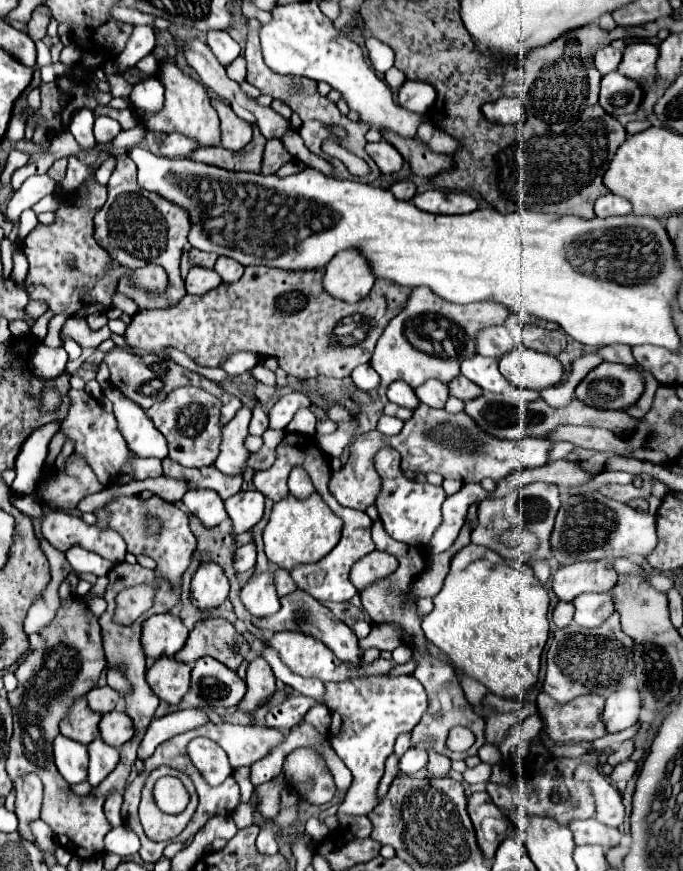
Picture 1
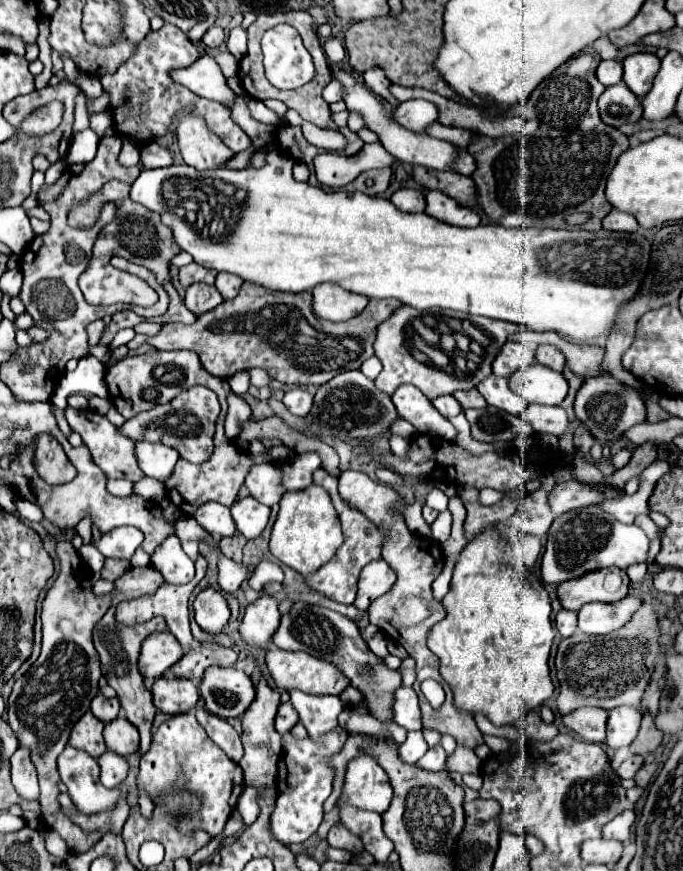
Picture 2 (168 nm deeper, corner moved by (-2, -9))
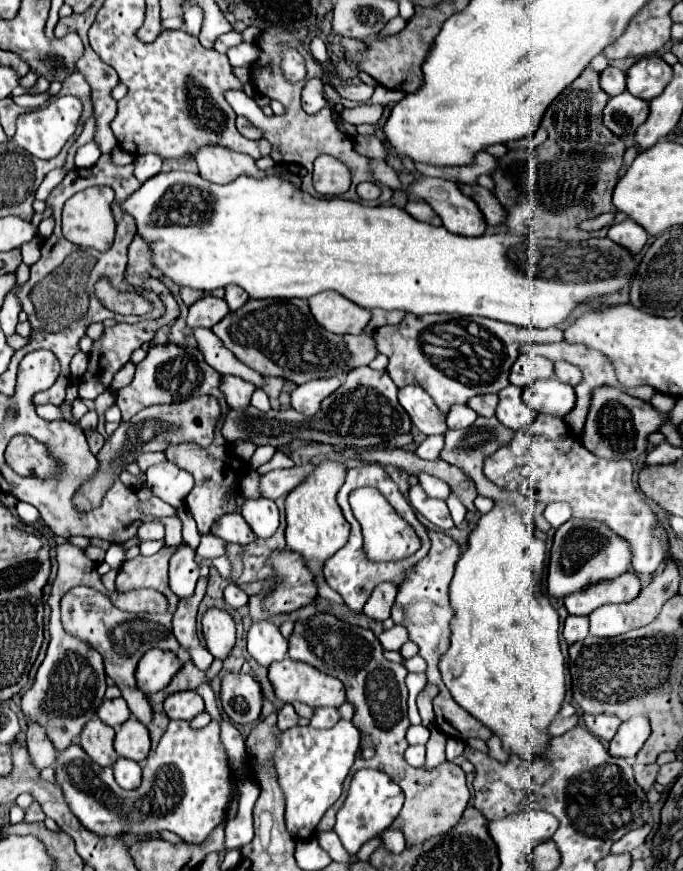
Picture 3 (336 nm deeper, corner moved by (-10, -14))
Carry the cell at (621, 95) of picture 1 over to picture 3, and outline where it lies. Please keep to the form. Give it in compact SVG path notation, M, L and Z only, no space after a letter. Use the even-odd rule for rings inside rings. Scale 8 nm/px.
M627 90L609 98L605 110L603 110L603 122L605 126L617 134L633 134L647 118L649 114L649 102L631 96Z

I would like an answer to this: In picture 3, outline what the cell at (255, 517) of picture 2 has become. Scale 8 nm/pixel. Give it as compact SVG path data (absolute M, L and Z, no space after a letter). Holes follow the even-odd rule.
M267 498L245 500L241 514L257 538L271 538L279 526L279 510L275 502Z

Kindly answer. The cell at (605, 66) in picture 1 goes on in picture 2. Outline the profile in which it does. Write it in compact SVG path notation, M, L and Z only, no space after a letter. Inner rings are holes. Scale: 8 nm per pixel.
M601 61L597 67L597 79L609 87L609 85L617 85L621 83L623 77L623 67L617 61Z

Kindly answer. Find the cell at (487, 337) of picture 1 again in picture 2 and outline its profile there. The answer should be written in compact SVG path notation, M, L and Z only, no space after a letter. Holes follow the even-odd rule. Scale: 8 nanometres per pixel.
M507 341L505 347L499 351L497 359L493 361L493 373L497 377L511 377L521 367L527 367L535 361L535 351L519 341Z

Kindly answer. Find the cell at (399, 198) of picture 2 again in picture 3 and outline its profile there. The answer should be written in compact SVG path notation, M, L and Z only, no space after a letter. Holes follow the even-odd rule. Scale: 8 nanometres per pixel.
M421 200L407 202L405 210L407 210L413 218L417 218L417 220L421 220L421 222L427 222L427 224L433 224L433 226L441 226L441 218L433 212L433 208L431 208L427 202L421 202Z

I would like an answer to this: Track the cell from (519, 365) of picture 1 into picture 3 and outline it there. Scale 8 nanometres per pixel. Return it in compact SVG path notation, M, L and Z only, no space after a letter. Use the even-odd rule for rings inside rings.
M555 376L549 380L535 380L523 390L525 402L533 412L545 412L553 416L565 416L575 406L575 390L569 384L563 384Z

